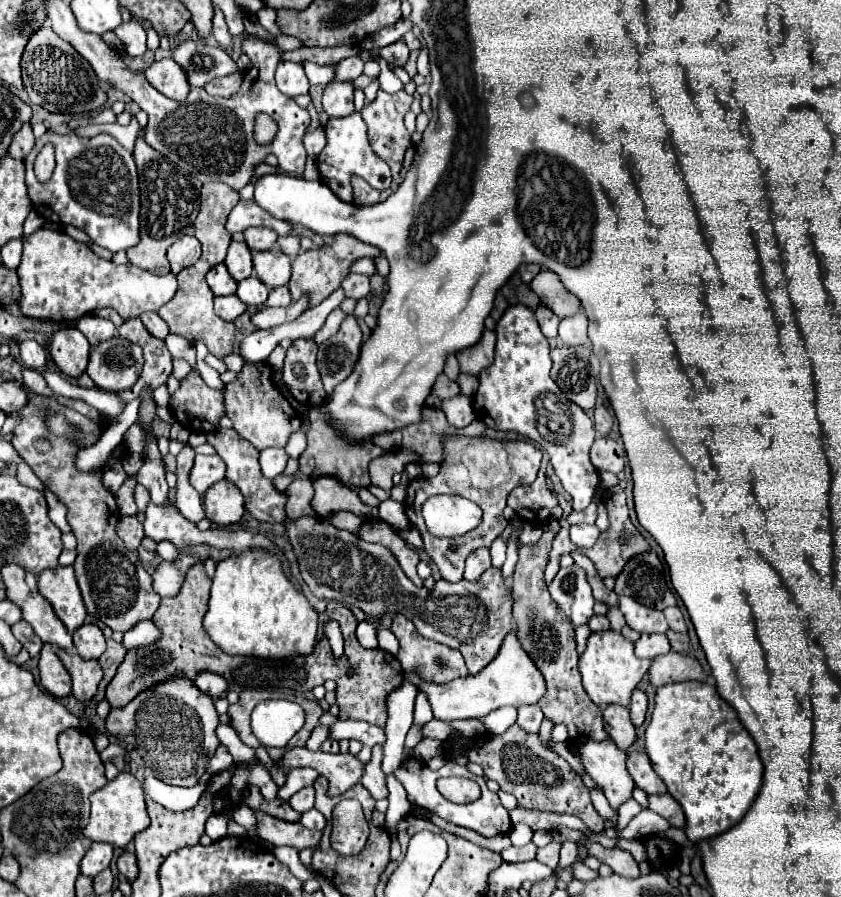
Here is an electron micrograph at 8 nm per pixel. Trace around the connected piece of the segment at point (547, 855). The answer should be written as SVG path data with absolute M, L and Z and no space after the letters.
M551 841L547 847L543 847L543 849L537 851L537 857L535 859L541 861L543 865L555 869L557 867L557 861L559 861L559 849L561 849L561 845L557 841Z

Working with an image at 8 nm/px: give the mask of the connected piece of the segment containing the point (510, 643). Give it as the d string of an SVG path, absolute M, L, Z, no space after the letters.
M511 631L505 637L499 655L479 675L469 675L467 679L455 679L455 681L443 683L443 685L437 685L433 681L425 681L415 671L405 673L405 679L417 691L423 691L427 695L429 705L433 709L433 717L439 721L483 719L485 715L489 715L491 711L495 711L499 707L533 705L539 701L539 697L545 695L543 677L539 675L539 669L535 667L535 663L531 663L529 655L523 651L521 643L515 639L515 631Z

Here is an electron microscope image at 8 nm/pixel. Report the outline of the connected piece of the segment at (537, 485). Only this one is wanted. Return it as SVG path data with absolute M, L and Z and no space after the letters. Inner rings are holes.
M541 467L537 481L529 487L515 487L513 495L509 495L507 505L513 507L523 521L531 523L545 523L551 509L557 505L557 497L545 485L545 467ZM529 509L529 511L519 511ZM541 511L541 513L539 513Z

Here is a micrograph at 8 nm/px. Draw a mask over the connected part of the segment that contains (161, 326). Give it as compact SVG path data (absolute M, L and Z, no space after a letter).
M147 313L147 315L141 315L141 321L145 325L145 329L157 337L157 339L165 339L169 335L169 327L167 323L157 315L157 313Z

